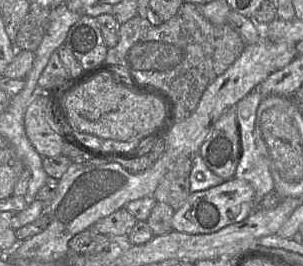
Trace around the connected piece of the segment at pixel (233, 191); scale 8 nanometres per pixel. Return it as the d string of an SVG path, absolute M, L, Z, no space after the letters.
M235 176L221 185L203 191L190 193L185 203L175 210L172 217L172 229L188 234L214 233L228 225L247 218L255 209L255 191L252 185Z

